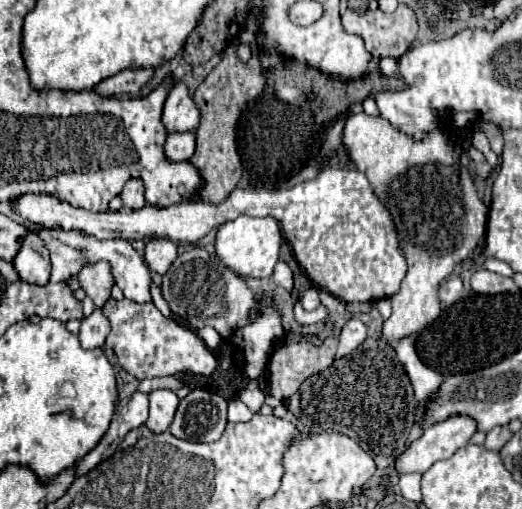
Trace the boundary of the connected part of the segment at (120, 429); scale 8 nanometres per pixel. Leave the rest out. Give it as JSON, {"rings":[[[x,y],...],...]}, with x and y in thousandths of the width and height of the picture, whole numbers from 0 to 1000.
{"rings":[[[259,770],[251,782],[239,782],[224,794],[224,809],[216,817],[216,829],[205,845],[205,853],[193,861],[193,868],[186,872],[182,884],[174,884],[144,919],[144,939],[151,939],[155,931],[167,931],[170,923],[178,923],[190,908],[197,908],[201,900],[209,900],[224,872],[239,861],[239,853],[255,841],[266,841],[270,833],[278,833],[282,825],[282,806],[285,806],[285,786],[282,774],[274,770]]]}

